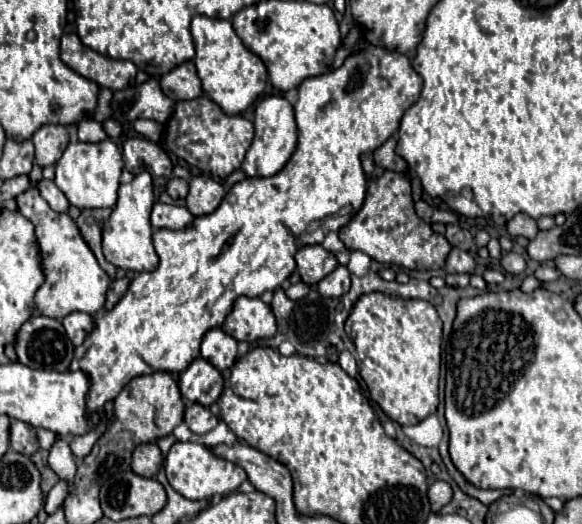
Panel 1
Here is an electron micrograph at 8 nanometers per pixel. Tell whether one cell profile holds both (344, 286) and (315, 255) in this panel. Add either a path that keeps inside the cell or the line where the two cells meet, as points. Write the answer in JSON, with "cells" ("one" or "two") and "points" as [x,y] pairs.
{"cells":"two","points":[[317,287],[318,282],[326,278],[328,274],[331,274],[336,269],[336,266],[339,266],[339,264]]}

